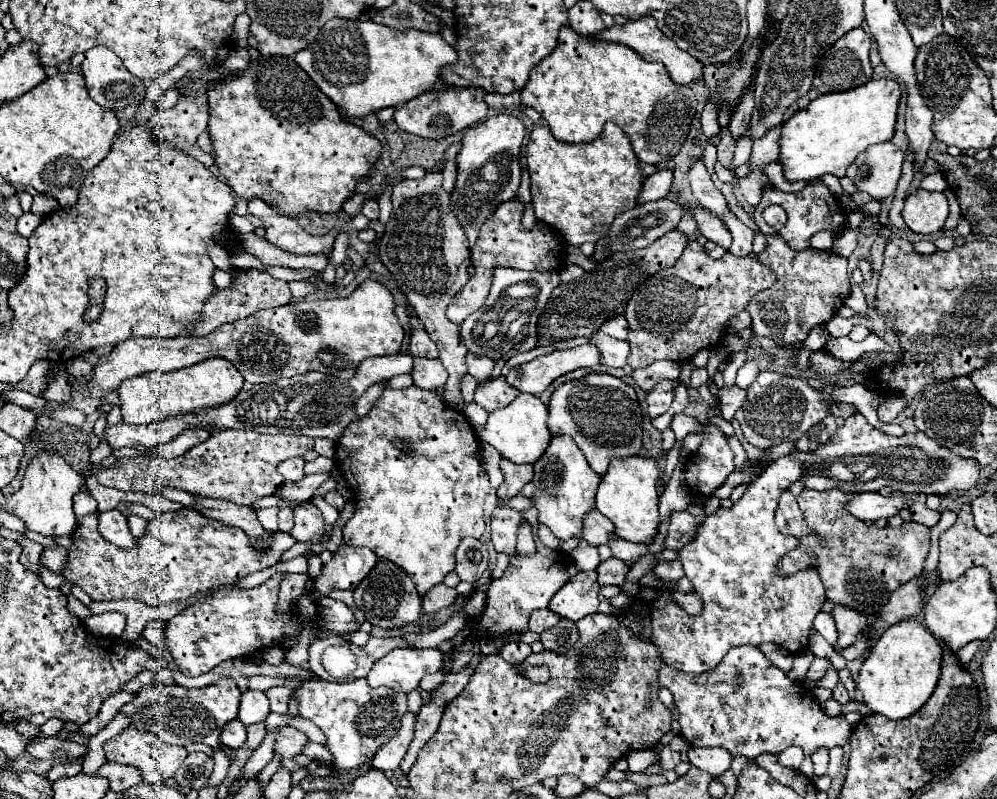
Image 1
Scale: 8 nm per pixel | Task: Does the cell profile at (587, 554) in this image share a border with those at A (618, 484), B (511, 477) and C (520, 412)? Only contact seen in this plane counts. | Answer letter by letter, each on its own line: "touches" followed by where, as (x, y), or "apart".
A: touches (596, 492)
B: touches (533, 473)
C: touches (543, 451)

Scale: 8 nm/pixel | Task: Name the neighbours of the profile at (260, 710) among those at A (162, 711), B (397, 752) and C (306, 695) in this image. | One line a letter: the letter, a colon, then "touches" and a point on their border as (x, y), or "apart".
A: touches (238, 705)
B: apart
C: apart

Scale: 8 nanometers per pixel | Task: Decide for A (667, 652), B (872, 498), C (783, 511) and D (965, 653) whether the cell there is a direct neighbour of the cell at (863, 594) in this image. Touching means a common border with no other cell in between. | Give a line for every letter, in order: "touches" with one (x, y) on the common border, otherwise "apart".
A: touches (800, 570)
B: touches (850, 512)
C: touches (806, 521)
D: apart

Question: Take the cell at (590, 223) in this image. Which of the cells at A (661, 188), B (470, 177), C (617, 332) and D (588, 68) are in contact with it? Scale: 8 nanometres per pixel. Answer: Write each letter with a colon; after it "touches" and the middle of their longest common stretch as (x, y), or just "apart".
A: touches (640, 190)
B: touches (522, 156)
C: apart
D: touches (595, 137)

